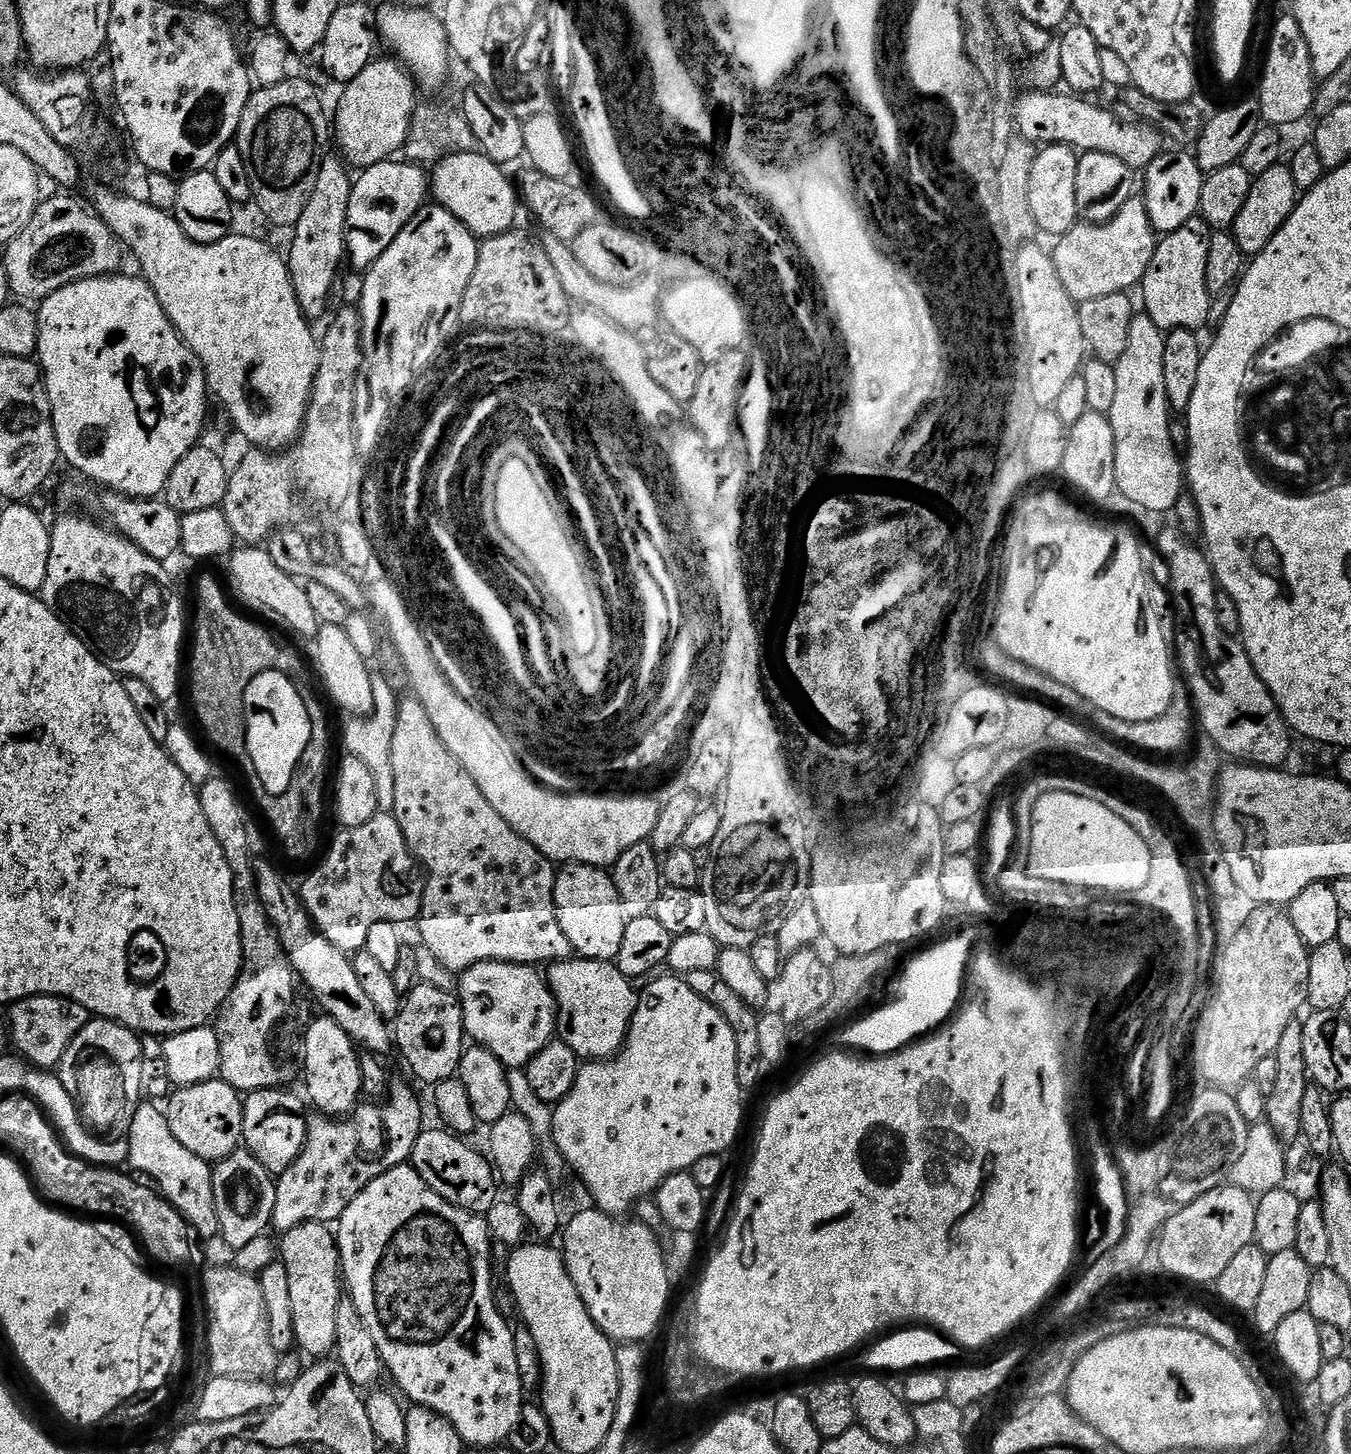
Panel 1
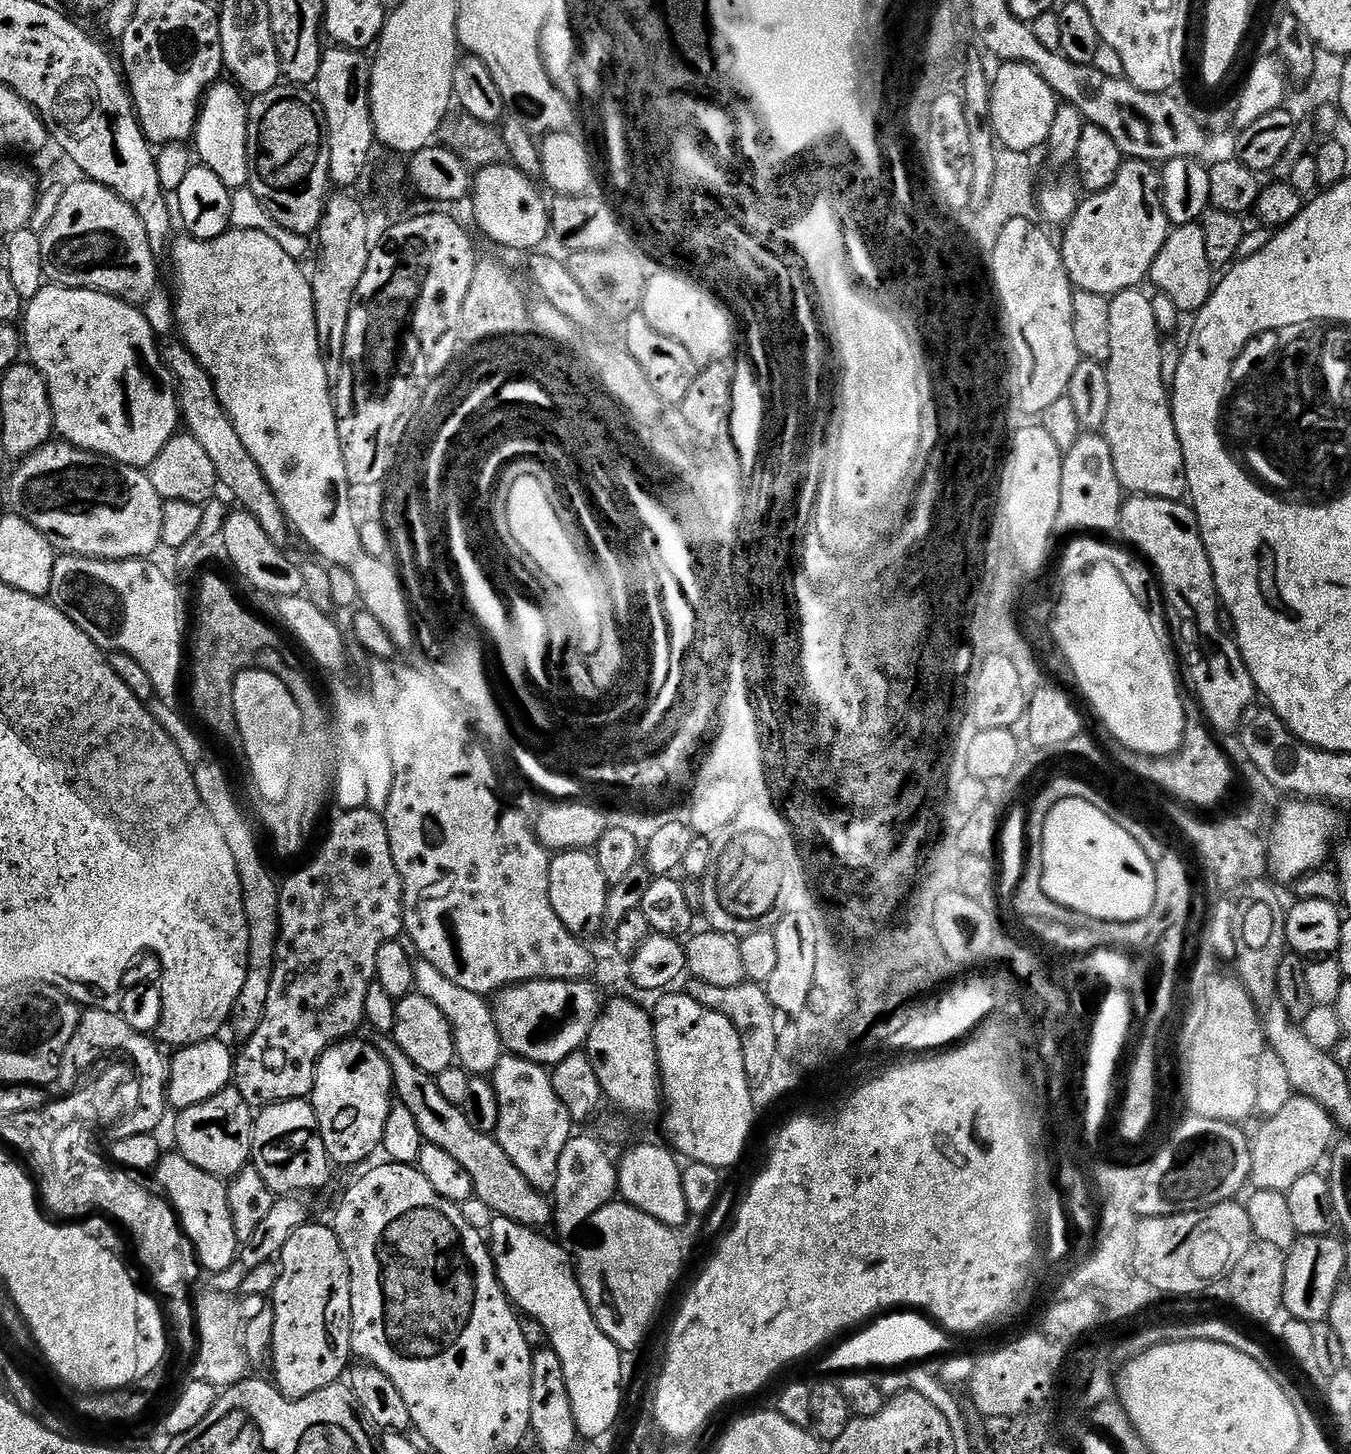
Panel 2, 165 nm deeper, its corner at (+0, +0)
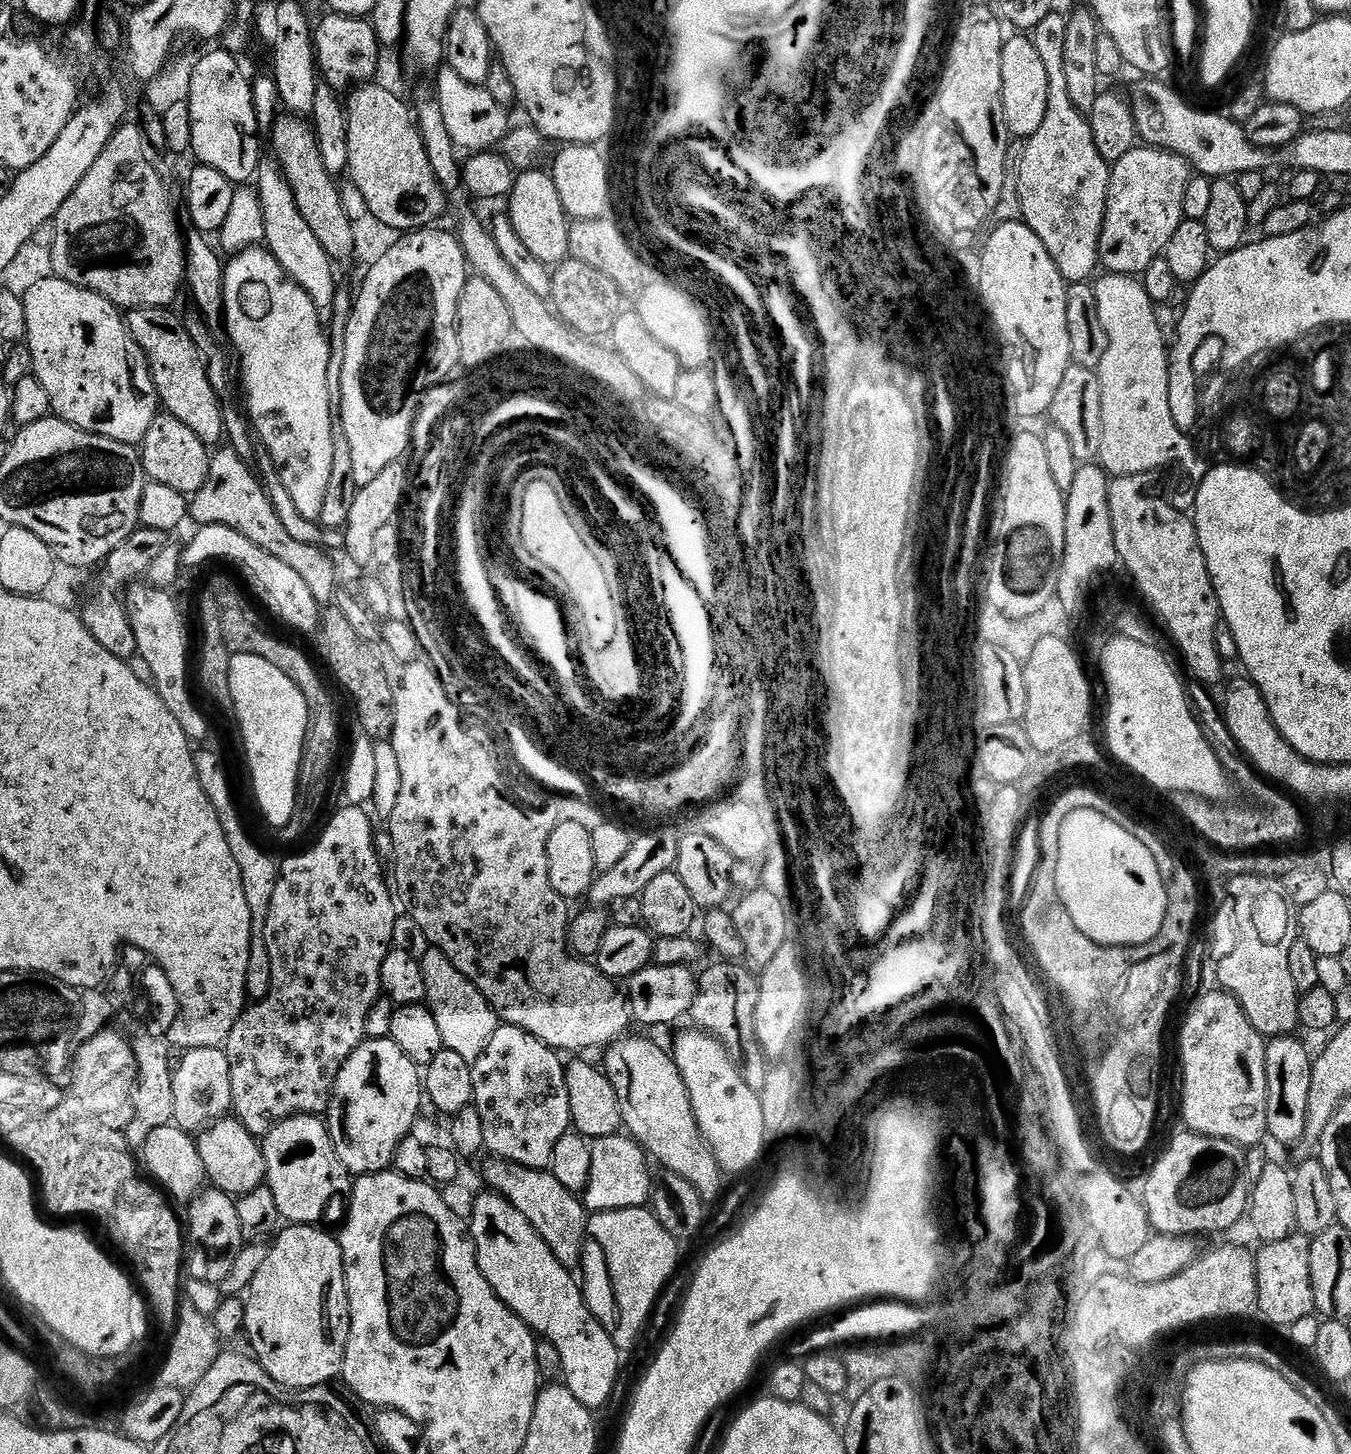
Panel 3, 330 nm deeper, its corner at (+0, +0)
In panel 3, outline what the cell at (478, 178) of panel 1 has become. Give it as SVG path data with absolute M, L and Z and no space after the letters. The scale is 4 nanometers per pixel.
M530 169L517 175L508 197L508 215L524 246L543 264L554 266L567 259L569 255L570 220L561 204L558 188L554 185L552 176L541 170Z

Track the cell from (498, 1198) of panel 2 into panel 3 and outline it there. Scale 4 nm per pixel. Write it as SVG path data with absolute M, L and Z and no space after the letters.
M499 1158L489 1161L484 1168L484 1180L488 1183L485 1185L502 1198L506 1198L506 1202L510 1202L514 1210L522 1213L526 1222L530 1222L530 1226L538 1230L542 1242L550 1246L554 1258L558 1258L562 1266L570 1270L579 1269L580 1259L584 1256L584 1238L588 1234L589 1217L581 1197L562 1186L551 1170L518 1166Z

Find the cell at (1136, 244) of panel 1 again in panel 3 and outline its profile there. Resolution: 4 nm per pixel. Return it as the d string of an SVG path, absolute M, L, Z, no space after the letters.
M1139 145L1111 165L1106 214L1100 235L1100 264L1110 274L1143 275L1154 258L1163 255L1184 217L1182 201L1192 177L1187 160L1162 148Z

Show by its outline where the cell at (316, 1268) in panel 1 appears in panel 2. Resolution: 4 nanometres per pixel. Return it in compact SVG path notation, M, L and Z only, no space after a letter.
M309 1222L302 1225L298 1230L294 1230L294 1234L290 1234L290 1238L284 1243L284 1249L278 1257L278 1265L280 1264L280 1273L275 1273L274 1283L270 1288L270 1297L272 1296L272 1372L276 1375L274 1379L275 1387L280 1389L280 1393L289 1400L301 1400L310 1394L314 1394L318 1390L322 1390L326 1386L337 1383L341 1379L340 1376L349 1371L350 1363L348 1359L353 1359L352 1350L352 1275L350 1274L350 1266L348 1265L348 1254L342 1250L340 1239L336 1237L335 1227L324 1224L315 1224Z

